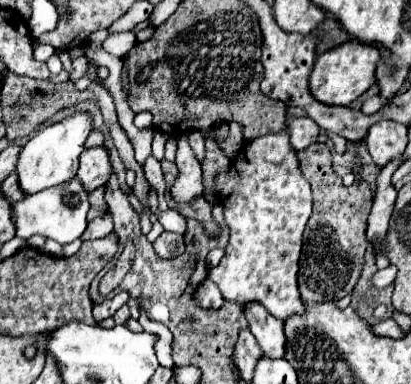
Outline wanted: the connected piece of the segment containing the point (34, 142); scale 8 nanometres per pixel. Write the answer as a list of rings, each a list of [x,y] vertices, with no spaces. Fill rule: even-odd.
[[[76,112],[74,116],[40,130],[26,142],[26,146],[20,150],[18,162],[16,162],[16,174],[18,174],[18,184],[20,184],[22,192],[36,194],[40,190],[66,184],[68,180],[72,180],[76,176],[78,156],[82,154],[84,142],[92,130],[90,122],[92,122],[90,114]]]

